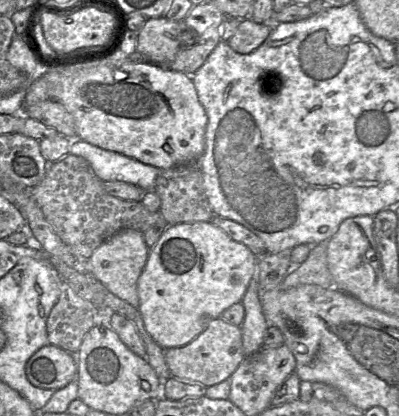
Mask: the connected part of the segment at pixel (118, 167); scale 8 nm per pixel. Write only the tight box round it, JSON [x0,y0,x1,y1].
[69,139,160,191]

